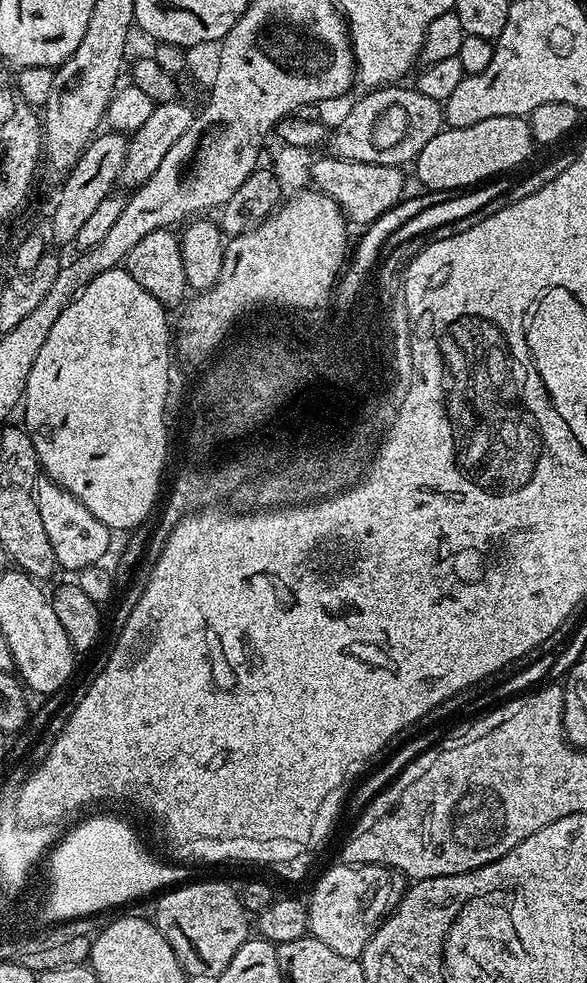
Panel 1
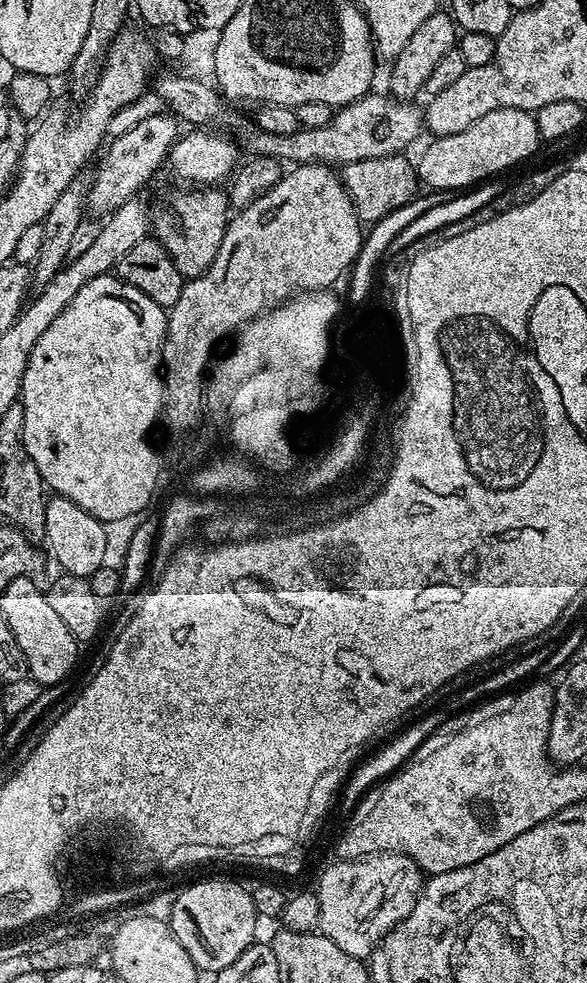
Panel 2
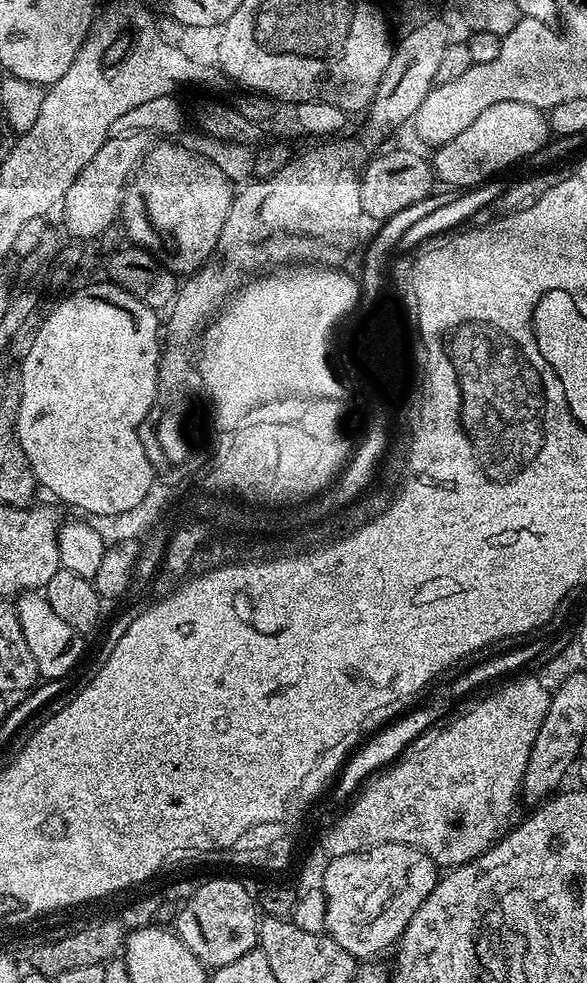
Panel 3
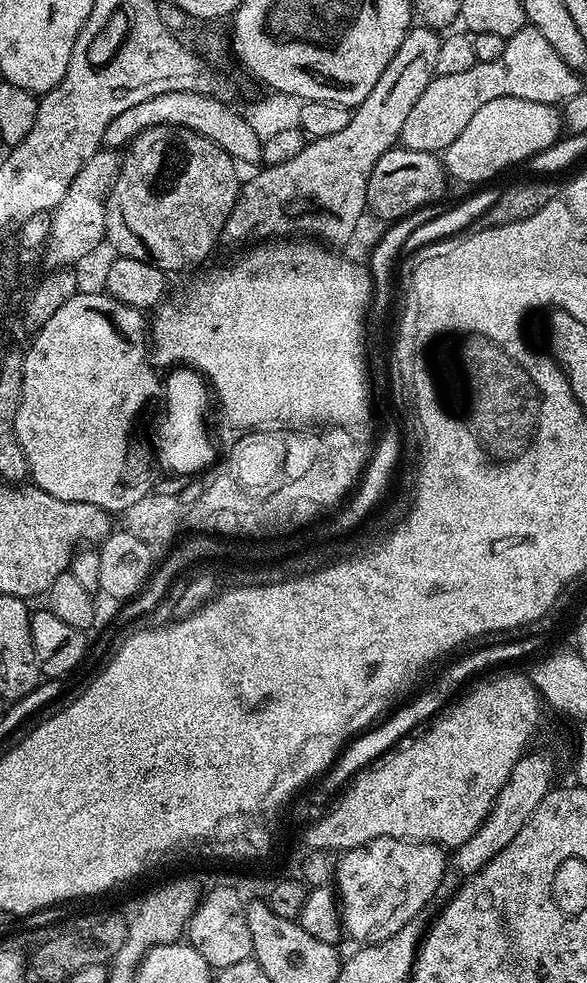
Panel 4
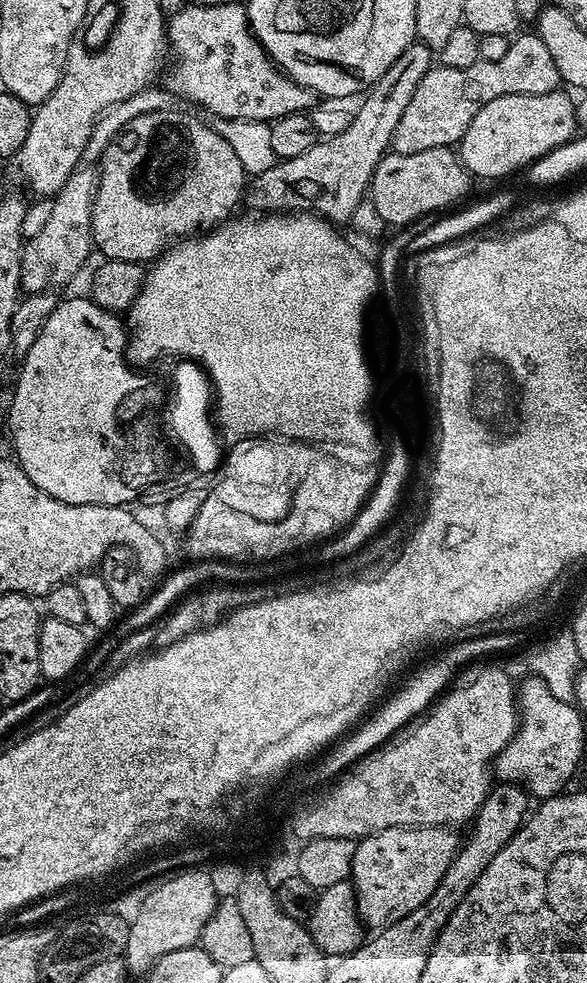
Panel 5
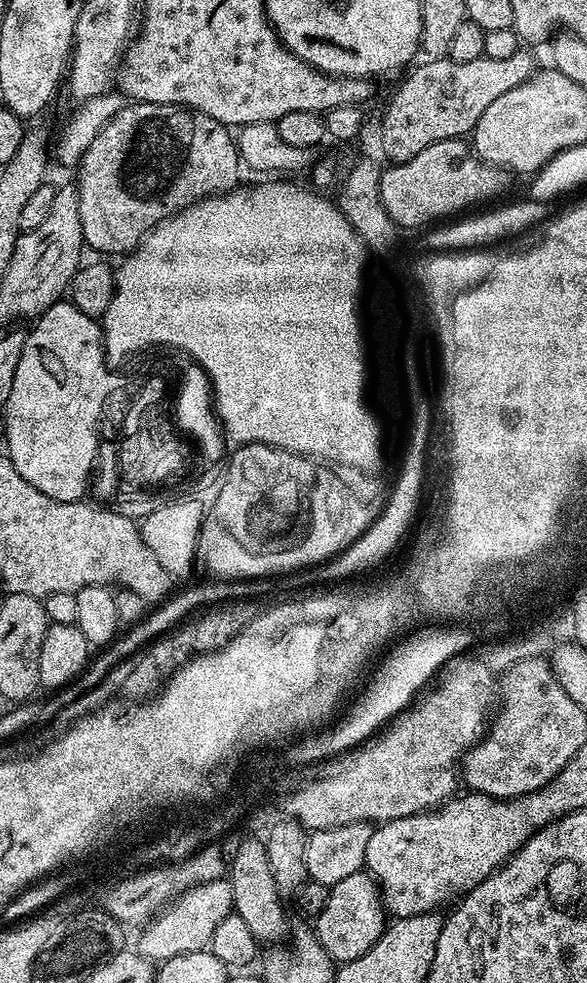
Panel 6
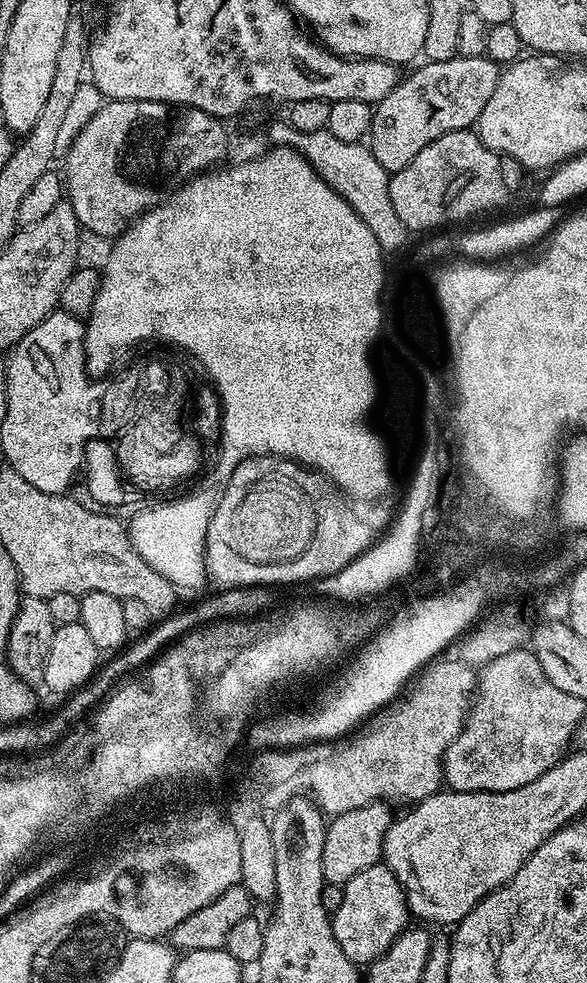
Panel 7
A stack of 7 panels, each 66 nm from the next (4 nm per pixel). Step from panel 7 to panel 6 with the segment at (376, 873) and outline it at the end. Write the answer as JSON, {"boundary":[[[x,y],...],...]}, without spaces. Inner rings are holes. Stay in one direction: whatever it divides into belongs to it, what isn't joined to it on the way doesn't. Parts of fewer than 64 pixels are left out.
{"boundary":[[[361,870],[342,878],[328,889],[326,906],[314,917],[316,941],[334,962],[347,962],[366,954],[378,942],[386,927],[386,909],[379,887],[367,871]]]}

